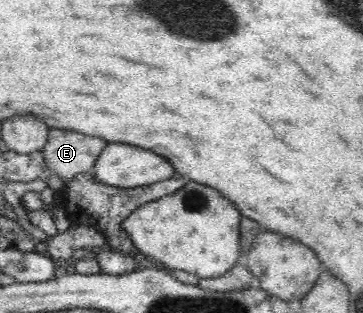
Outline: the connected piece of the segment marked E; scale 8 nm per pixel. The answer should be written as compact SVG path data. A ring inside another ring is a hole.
M50 129L43 148L44 161L62 180L69 181L76 174L91 171L106 140L77 134L71 130Z

